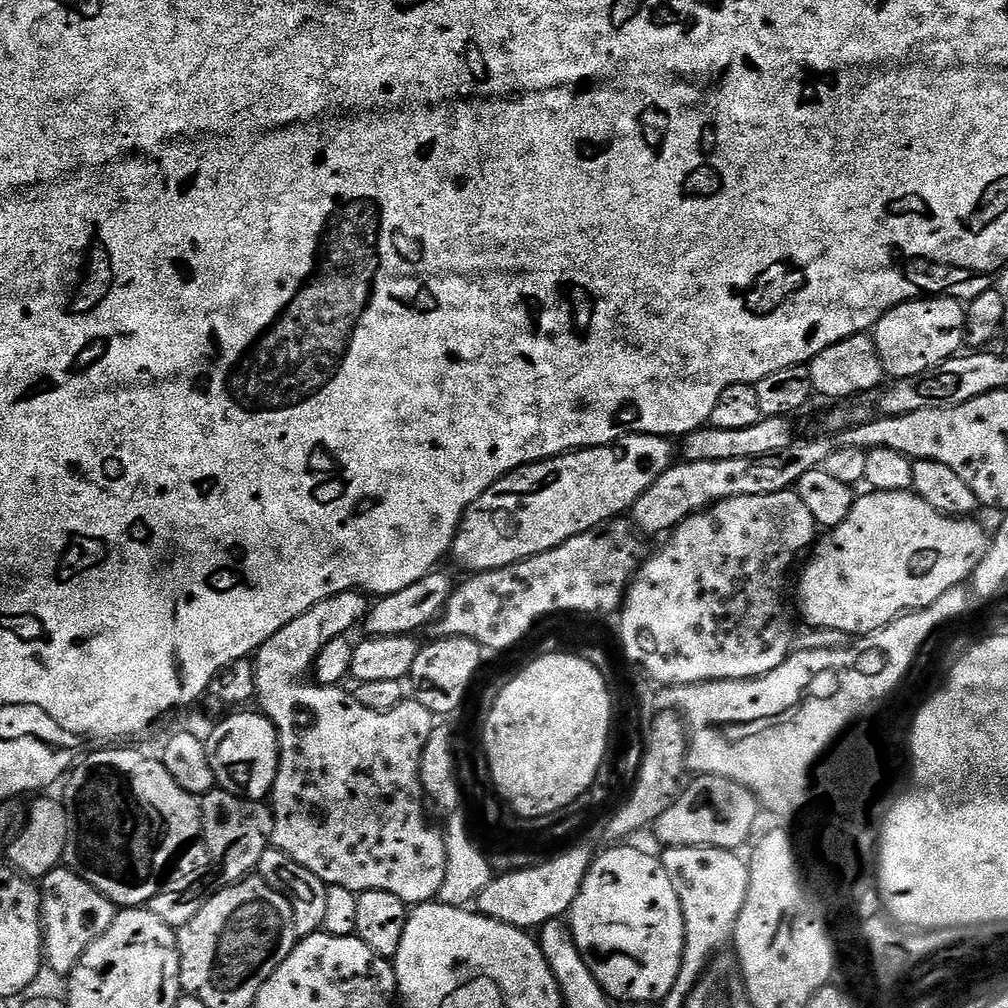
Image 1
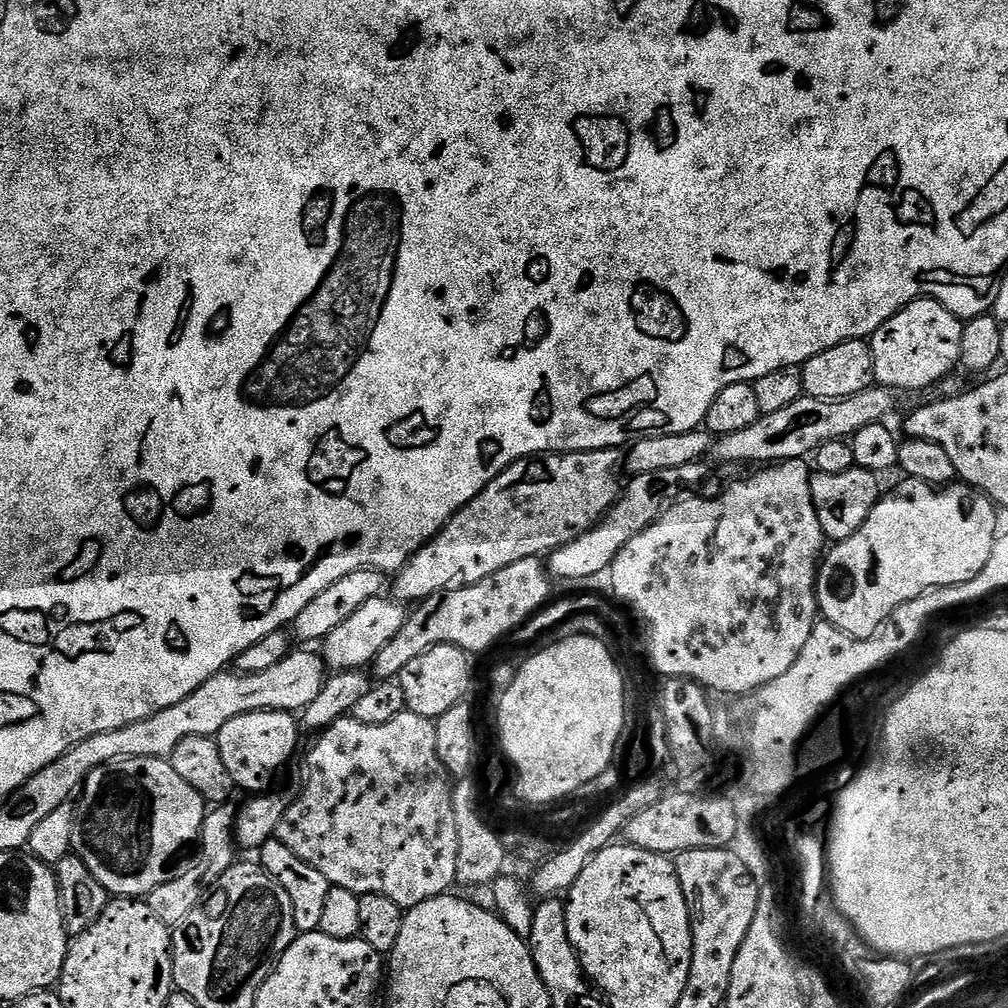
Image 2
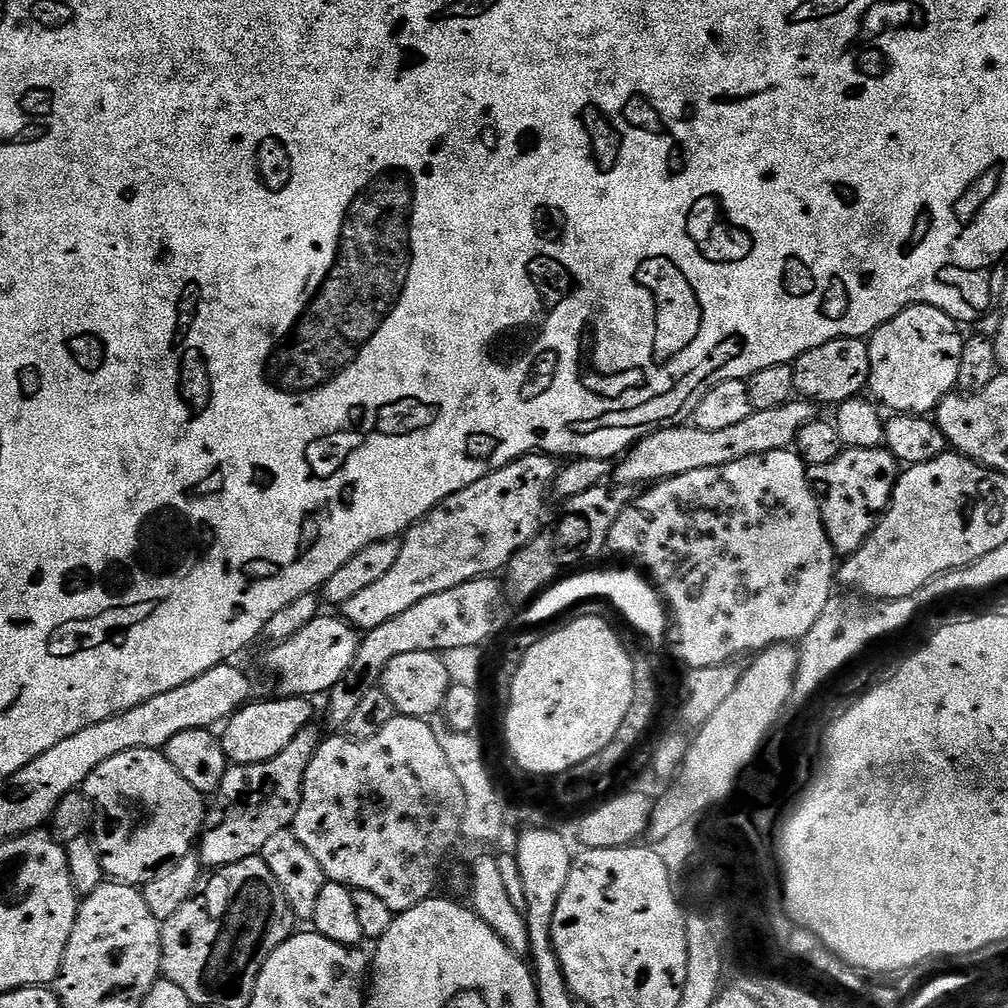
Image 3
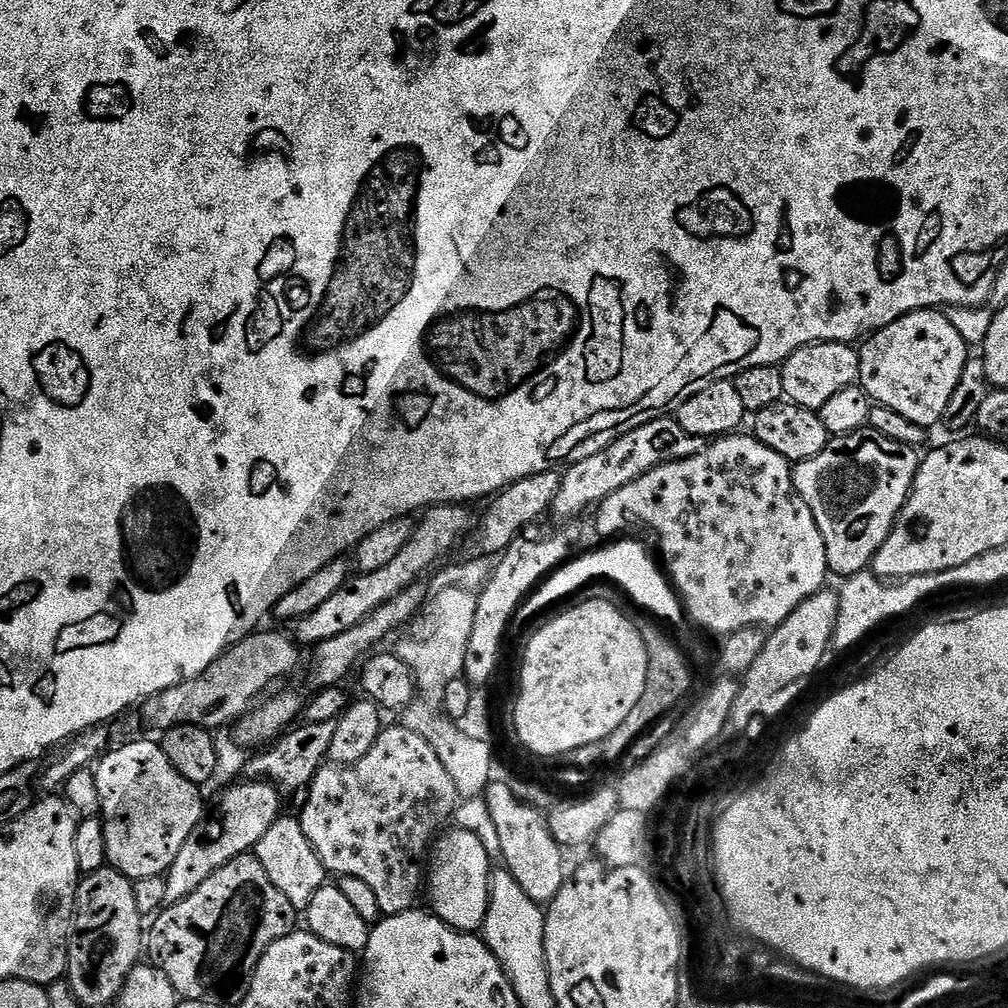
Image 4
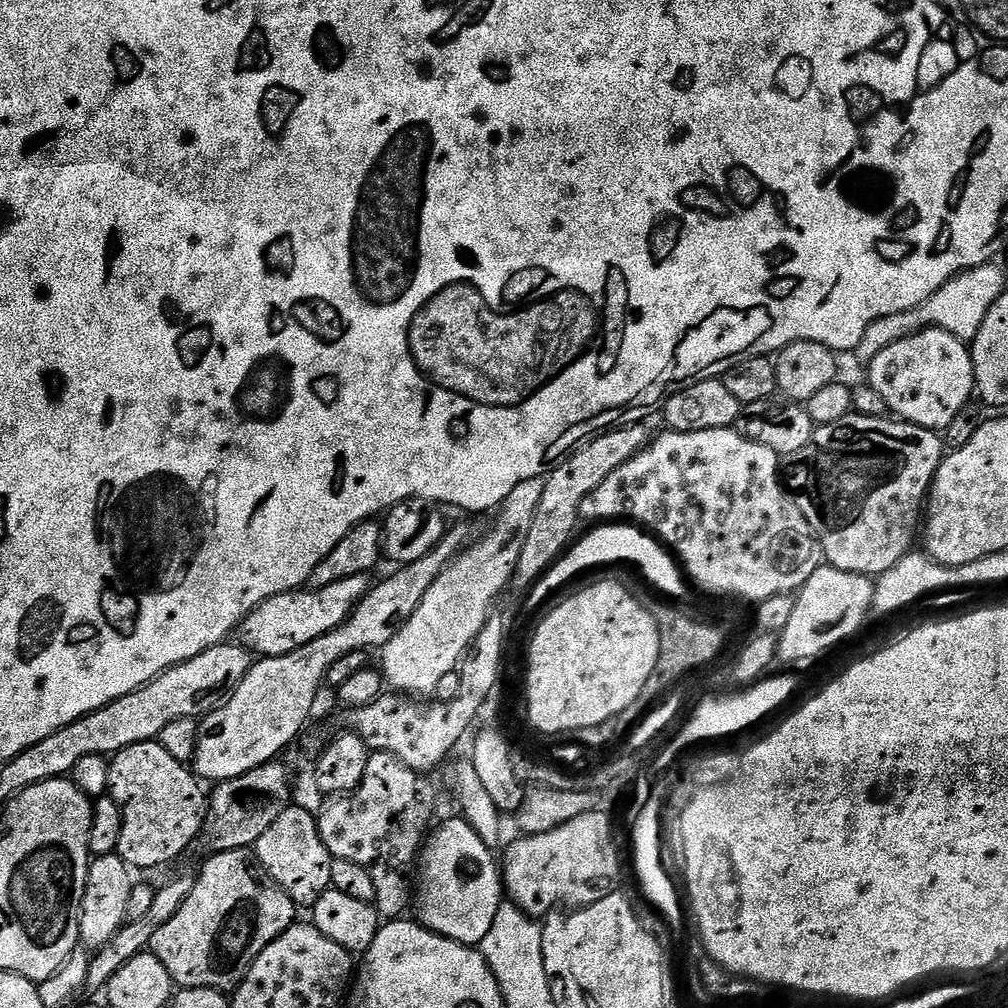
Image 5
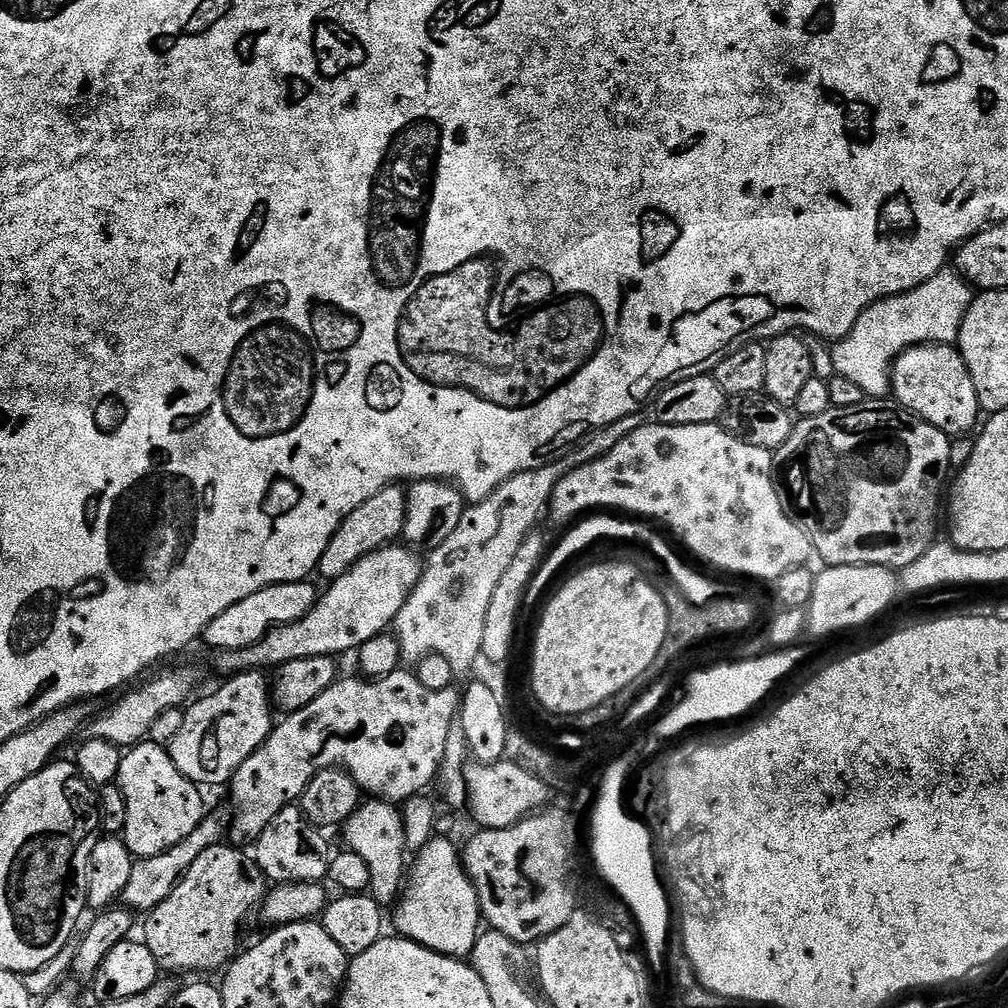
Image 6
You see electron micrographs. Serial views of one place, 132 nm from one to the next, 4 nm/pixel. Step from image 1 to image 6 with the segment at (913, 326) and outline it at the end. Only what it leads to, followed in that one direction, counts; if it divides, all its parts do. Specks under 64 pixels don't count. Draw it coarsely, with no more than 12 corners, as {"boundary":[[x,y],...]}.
{"boundary":[[917,344],[892,363],[900,407],[950,438],[982,420],[951,344]]}

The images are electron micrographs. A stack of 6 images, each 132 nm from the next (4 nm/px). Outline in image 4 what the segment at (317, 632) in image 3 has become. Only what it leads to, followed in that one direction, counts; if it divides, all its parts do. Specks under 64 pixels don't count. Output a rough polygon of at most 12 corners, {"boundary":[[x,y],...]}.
{"boundary":[[257,630],[198,678],[145,700],[160,734],[235,725],[300,668],[291,635]]}

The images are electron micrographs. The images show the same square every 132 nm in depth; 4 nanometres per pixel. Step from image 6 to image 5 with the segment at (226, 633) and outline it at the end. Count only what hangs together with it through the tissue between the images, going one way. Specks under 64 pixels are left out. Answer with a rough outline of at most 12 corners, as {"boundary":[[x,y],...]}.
{"boundary":[[368,576],[266,598],[240,625],[260,658],[297,652],[345,624]]}

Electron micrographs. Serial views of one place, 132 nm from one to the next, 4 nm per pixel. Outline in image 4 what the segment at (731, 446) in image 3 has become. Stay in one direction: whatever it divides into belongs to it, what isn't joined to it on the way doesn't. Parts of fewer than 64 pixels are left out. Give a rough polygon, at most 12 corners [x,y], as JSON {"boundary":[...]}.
{"boundary":[[675,418],[609,439],[567,465],[551,515],[572,522],[659,464],[694,458],[703,436]]}

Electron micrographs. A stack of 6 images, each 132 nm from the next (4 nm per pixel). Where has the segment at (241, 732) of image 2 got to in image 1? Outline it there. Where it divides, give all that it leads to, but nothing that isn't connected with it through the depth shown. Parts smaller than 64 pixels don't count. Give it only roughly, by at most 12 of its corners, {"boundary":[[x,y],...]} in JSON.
{"boundary":[[227,715],[205,737],[217,785],[267,801],[280,765],[276,727]]}

